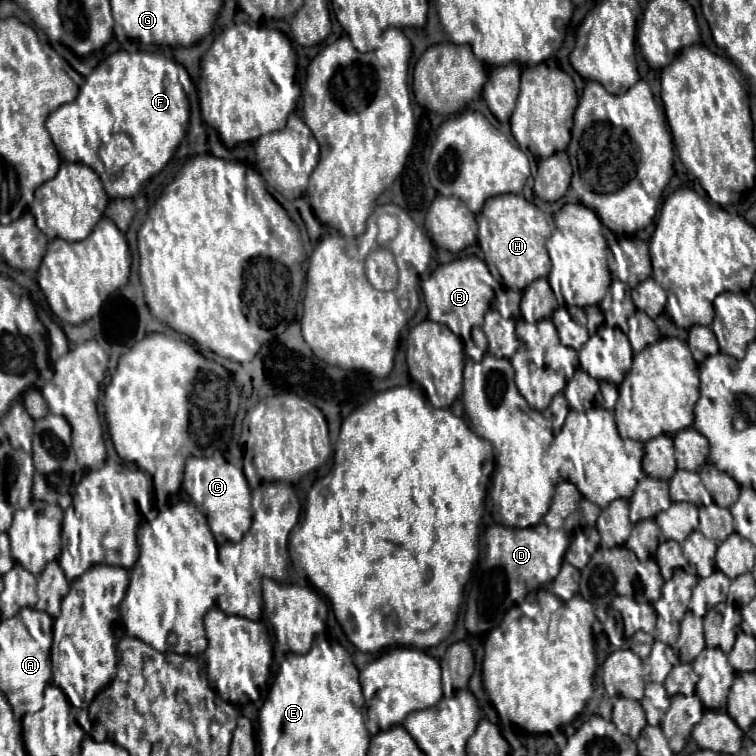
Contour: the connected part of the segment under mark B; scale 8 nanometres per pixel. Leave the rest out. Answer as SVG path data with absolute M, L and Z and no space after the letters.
M475 256L456 258L451 263L439 265L423 283L423 297L429 309L429 319L441 325L447 325L455 335L469 339L469 331L473 325L483 325L483 317L491 307L495 290L499 282L491 275L487 265Z

